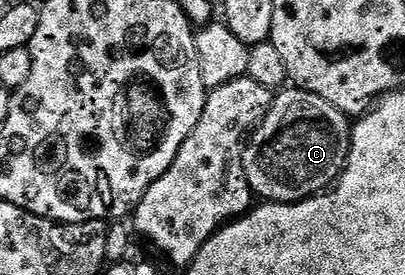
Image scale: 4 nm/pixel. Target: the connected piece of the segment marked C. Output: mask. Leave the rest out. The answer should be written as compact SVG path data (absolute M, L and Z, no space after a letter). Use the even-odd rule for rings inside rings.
M299 87L275 94L264 120L247 138L244 170L253 194L261 202L293 205L331 190L348 164L352 125L338 107Z

